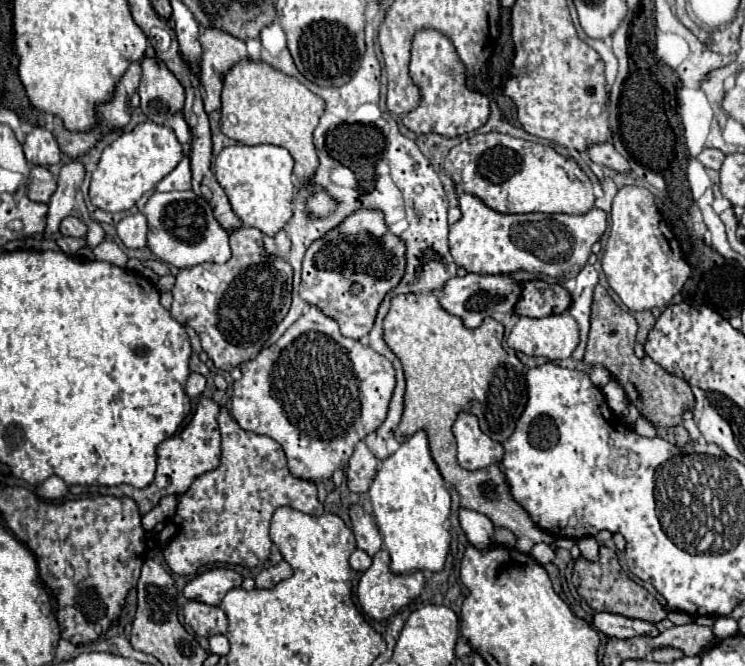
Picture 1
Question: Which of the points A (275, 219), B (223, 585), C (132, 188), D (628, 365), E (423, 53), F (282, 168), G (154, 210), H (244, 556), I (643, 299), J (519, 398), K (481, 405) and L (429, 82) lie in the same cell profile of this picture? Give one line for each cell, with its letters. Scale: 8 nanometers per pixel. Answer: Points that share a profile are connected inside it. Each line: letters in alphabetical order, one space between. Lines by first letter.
A F
B
C
D
E L
G
H
I
J K

